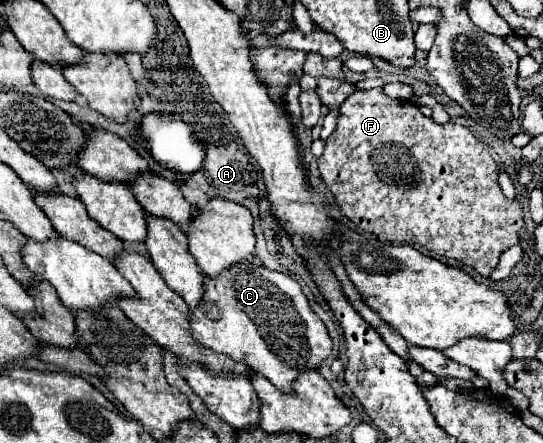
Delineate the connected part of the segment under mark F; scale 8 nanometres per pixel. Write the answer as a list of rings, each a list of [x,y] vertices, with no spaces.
[[[382,88],[356,90],[344,100],[336,130],[318,158],[318,170],[328,190],[336,196],[342,214],[362,230],[376,234],[380,242],[416,244],[470,264],[482,276],[488,276],[498,266],[498,258],[506,248],[520,242],[520,230],[524,228],[522,204],[518,198],[508,200],[502,194],[496,162],[486,146],[468,128],[454,122],[436,124],[416,104],[388,98]]]

